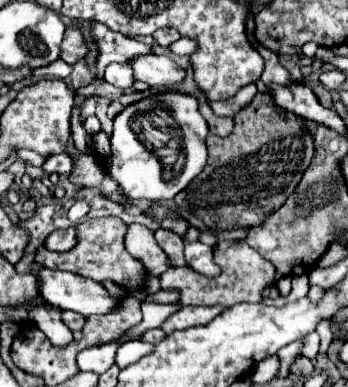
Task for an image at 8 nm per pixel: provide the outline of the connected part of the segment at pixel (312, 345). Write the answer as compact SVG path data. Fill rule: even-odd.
M312 332L310 336L306 336L306 338L304 338L302 354L304 354L306 358L314 360L314 358L316 358L316 354L318 354L318 346L320 346L320 336L318 336L318 332Z

